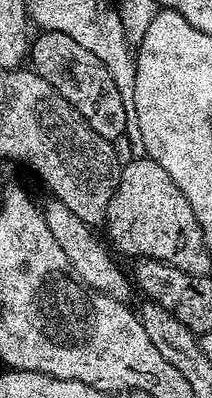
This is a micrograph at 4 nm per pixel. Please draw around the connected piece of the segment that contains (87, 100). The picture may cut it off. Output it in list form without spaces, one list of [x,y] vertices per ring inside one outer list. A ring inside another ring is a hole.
[[[40,31],[37,36],[37,39],[35,36],[30,43],[31,70],[43,77],[58,94],[66,97],[66,101],[70,101],[70,105],[74,105],[74,109],[78,109],[78,113],[82,113],[82,117],[90,125],[90,129],[94,129],[94,133],[98,133],[98,137],[116,141],[116,138],[127,127],[130,127],[130,107],[118,93],[118,85],[114,85],[111,71],[106,69],[106,65],[102,61],[98,61],[98,57],[94,57],[94,53],[90,53],[90,49],[78,45],[78,41],[74,41],[74,37],[66,37],[66,33]]]

